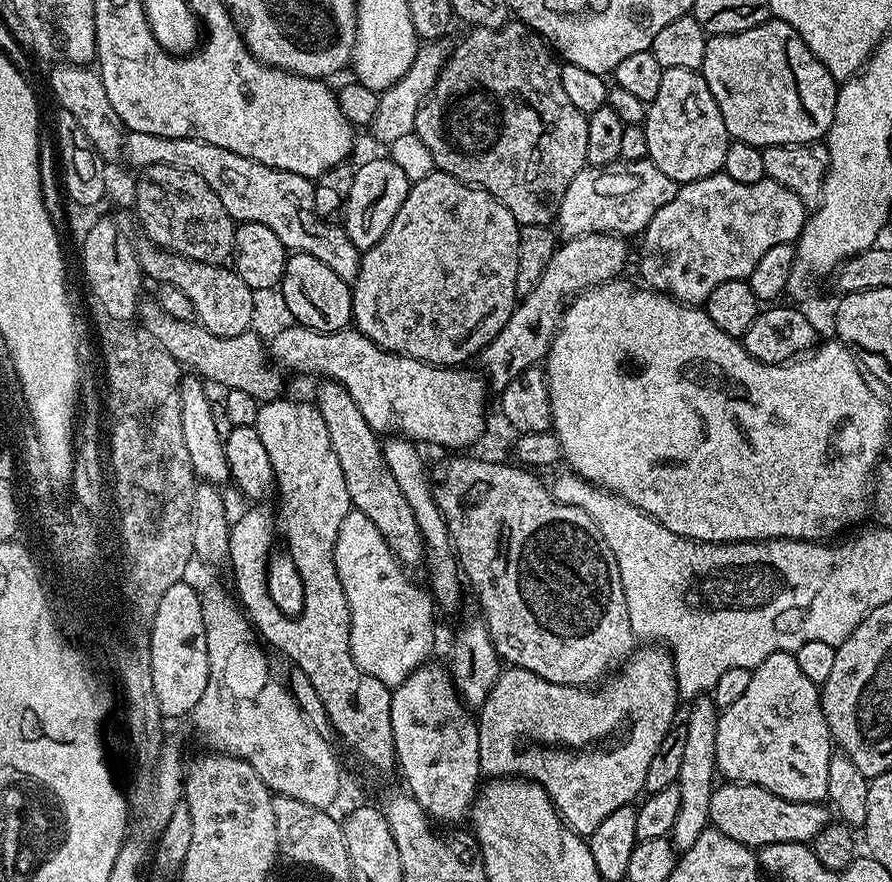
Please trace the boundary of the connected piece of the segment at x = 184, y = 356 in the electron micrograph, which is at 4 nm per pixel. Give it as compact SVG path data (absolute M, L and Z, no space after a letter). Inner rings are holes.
M148 298L138 309L139 323L169 352L185 369L203 378L209 385L221 384L221 389L246 390L255 400L267 402L281 399L284 380L281 369L274 366L269 349L249 330L241 336L222 338L210 334L199 322L178 322L162 310L155 299ZM212 383L212 384L211 384Z

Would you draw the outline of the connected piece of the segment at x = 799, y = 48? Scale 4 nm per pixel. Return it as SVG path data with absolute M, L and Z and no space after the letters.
M769 18L766 22L762 22L750 30L742 30L738 34L708 36L702 75L706 86L710 86L710 94L714 94L714 102L718 102L718 110L722 110L722 122L726 122L726 130L732 140L741 140L750 146L763 150L770 146L782 146L783 144L815 144L823 141L828 135L834 118L838 82L828 73L826 66L822 66L822 62L816 60L810 46L806 46L806 42L802 42L798 30L794 30L794 26L790 26L784 20Z

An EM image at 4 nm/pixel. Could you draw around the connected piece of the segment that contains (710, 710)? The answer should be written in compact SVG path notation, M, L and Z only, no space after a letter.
M705 694L691 701L688 712L688 721L683 721L682 727L686 730L686 747L682 753L682 770L678 787L680 790L680 805L678 818L674 822L670 839L677 849L683 850L694 846L698 834L703 828L709 827L710 798L714 781L717 779L716 755L714 754L714 738L716 737L716 717L718 709L711 695Z

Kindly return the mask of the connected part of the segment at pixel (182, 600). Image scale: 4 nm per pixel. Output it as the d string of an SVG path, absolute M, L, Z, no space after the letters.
M187 579L174 582L162 594L158 606L152 610L154 620L150 630L150 661L153 671L154 691L157 694L158 704L161 706L163 717L184 716L187 717L198 706L202 694L206 694L206 682L210 678L210 658L206 646L206 622L202 622L201 593L195 592L188 585Z

